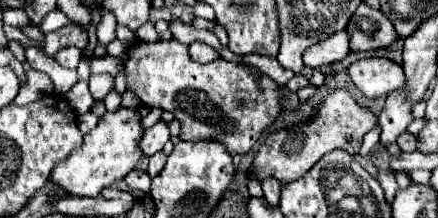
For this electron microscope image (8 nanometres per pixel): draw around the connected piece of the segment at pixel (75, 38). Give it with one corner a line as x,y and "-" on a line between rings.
66,25
58,31
48,33
44,41
46,41
46,47
42,47
42,51
52,55
56,53
56,49
66,47
66,45
76,45
78,49
84,49
88,45
88,33
76,25

